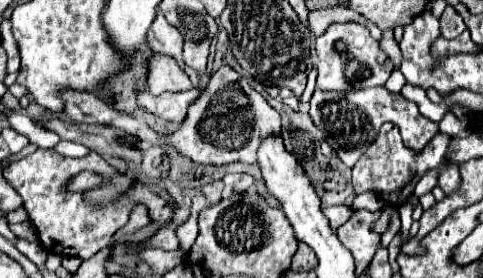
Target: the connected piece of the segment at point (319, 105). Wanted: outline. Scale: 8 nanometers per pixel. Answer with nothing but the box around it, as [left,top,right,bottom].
[309,87,439,167]

